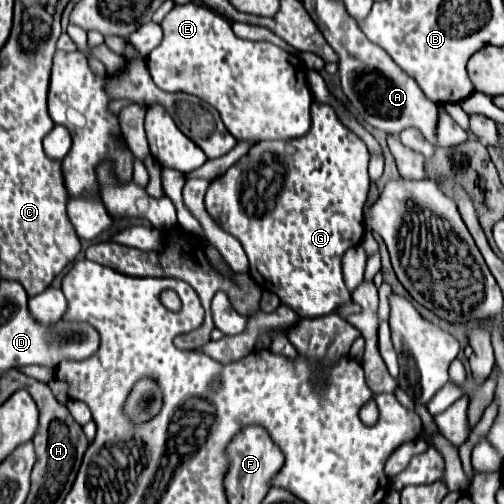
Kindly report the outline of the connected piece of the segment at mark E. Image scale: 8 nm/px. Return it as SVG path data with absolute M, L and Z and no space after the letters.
M192 2L184 6L174 6L160 26L164 30L162 44L154 48L146 58L150 74L158 88L162 88L164 92L188 92L214 106L224 126L238 142L292 140L308 132L310 104L314 98L306 82L306 64L298 56L288 54L268 42L252 42L238 38L224 16Z

